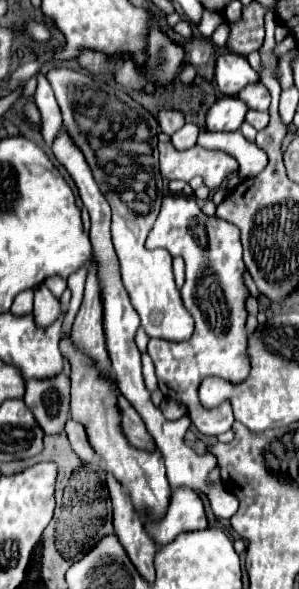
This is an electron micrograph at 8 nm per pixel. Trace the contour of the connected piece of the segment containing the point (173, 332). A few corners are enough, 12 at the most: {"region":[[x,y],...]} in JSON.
{"region":[[103,166],[121,278],[149,338],[189,340],[167,250],[147,250],[159,210],[131,212]]}

